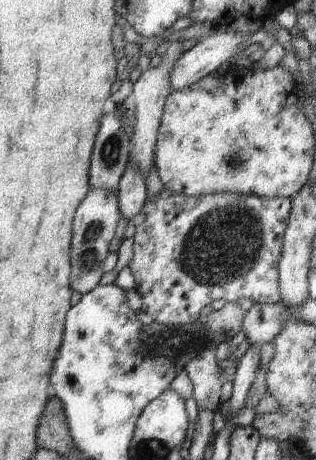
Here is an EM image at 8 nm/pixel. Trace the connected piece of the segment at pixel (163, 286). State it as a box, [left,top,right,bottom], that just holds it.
[126,188,289,324]

